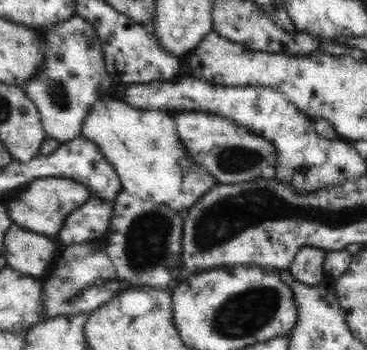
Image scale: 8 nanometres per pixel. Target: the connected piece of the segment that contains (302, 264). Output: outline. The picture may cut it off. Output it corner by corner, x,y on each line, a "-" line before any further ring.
312,246
302,247
294,256
293,262
287,269
288,272
308,287
316,287
316,285
322,284
329,280
323,268
325,252
323,249

